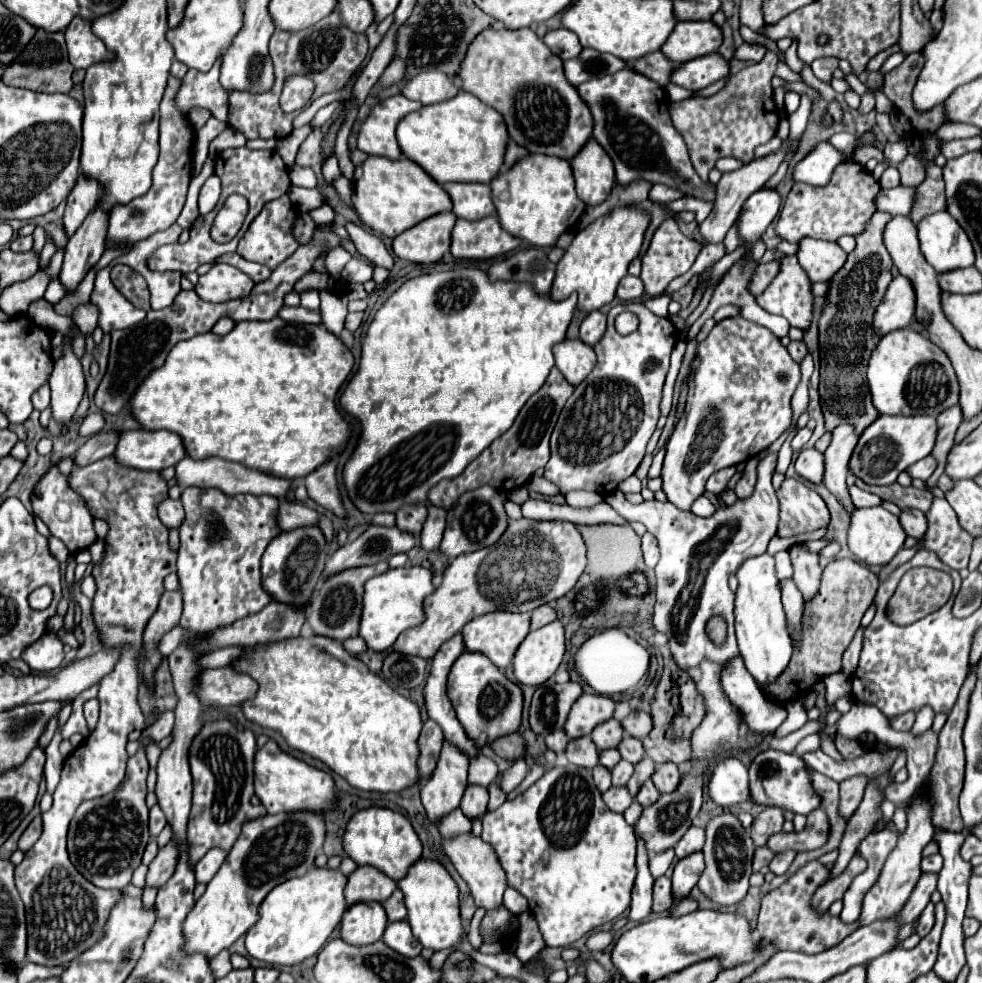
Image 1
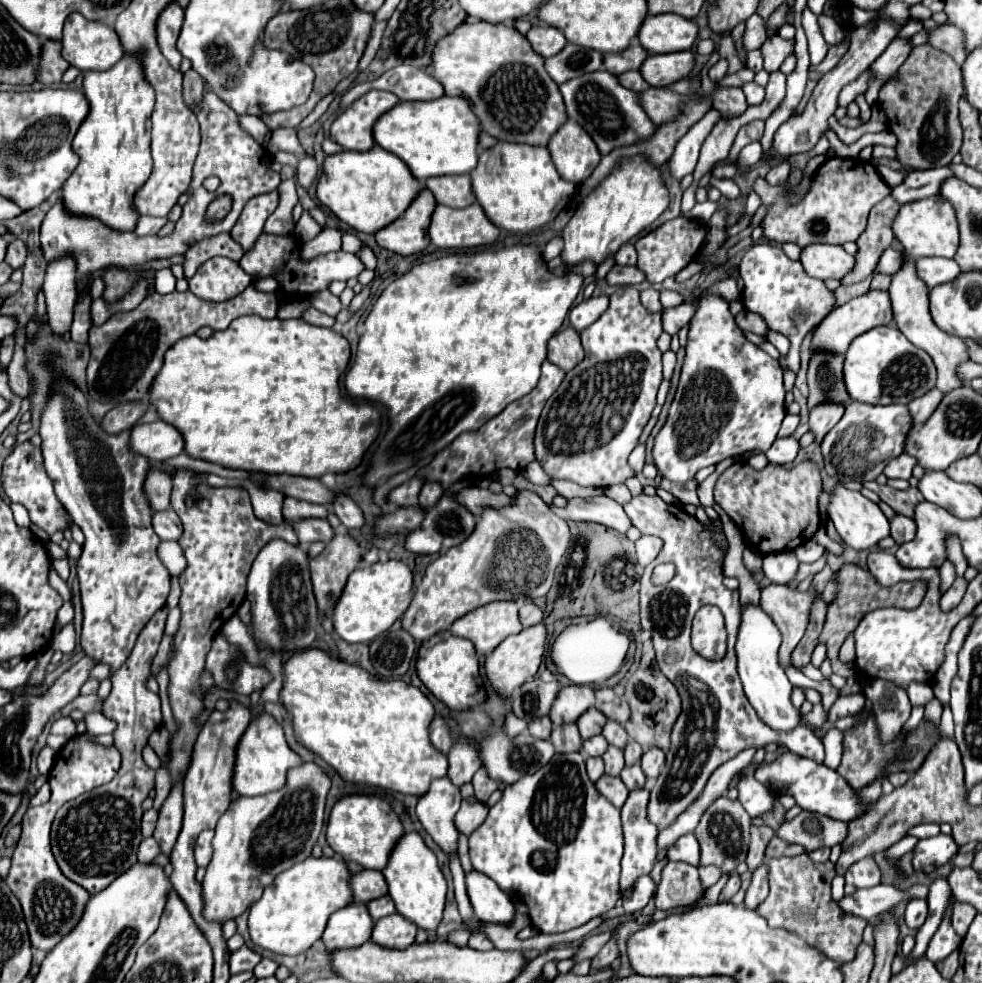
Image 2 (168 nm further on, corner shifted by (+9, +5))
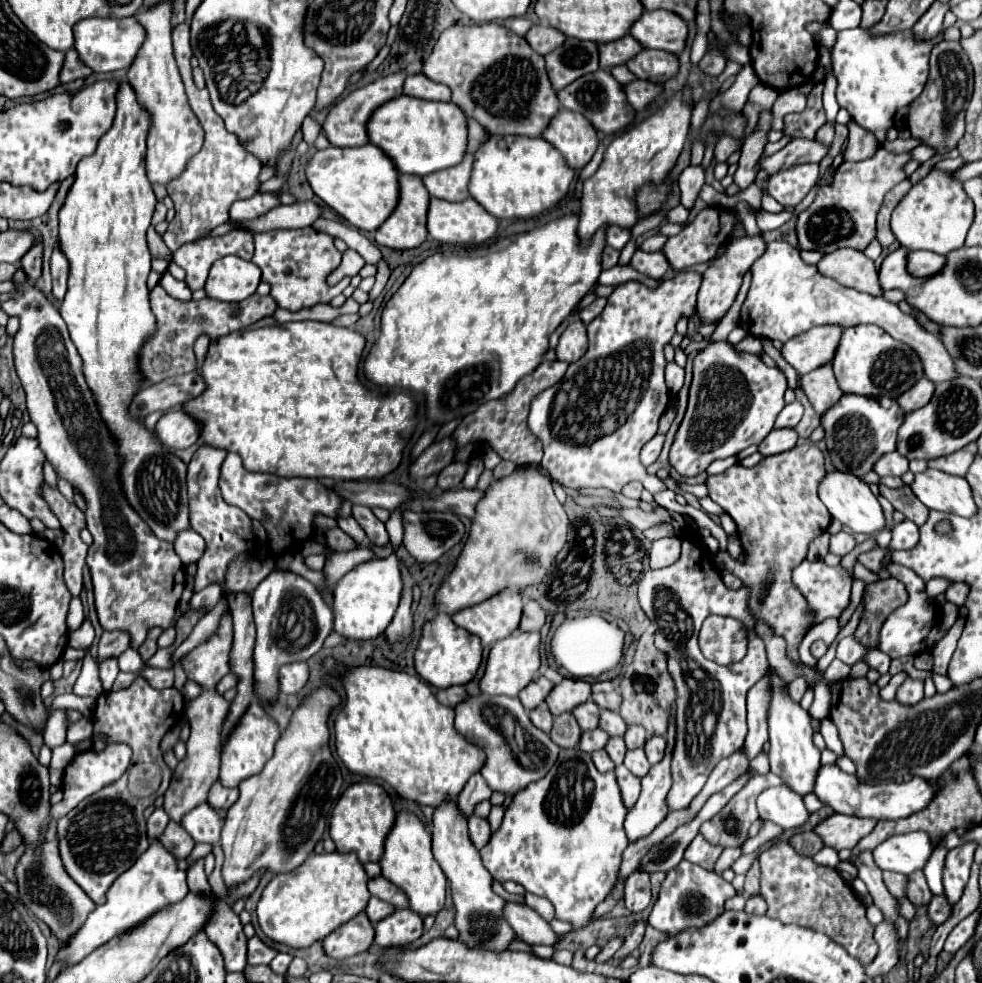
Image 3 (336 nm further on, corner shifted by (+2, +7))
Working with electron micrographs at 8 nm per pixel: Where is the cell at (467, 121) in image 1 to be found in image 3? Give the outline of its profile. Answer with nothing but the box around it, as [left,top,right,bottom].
[367,95,467,177]

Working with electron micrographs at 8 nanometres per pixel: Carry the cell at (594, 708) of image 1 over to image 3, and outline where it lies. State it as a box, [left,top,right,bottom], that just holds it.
[545,677,591,717]

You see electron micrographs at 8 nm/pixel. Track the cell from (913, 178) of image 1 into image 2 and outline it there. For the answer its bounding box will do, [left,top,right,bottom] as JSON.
[878,45,962,169]

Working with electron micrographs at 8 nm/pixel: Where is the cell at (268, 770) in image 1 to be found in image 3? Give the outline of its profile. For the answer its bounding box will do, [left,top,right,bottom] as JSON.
[219,701,279,787]

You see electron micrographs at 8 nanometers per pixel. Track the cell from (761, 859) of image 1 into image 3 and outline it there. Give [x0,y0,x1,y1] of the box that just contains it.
[789,831,823,857]

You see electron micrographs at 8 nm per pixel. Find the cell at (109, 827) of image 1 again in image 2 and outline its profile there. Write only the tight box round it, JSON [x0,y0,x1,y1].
[52,607,168,895]

